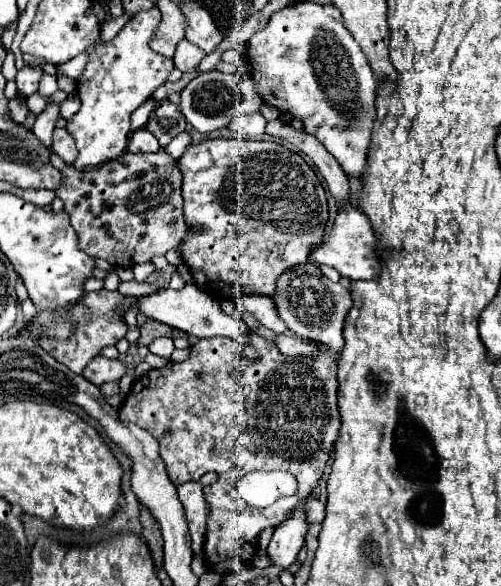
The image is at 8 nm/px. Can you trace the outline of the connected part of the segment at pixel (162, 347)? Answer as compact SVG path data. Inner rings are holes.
M155 339L151 345L149 345L149 351L159 355L159 357L165 357L165 359L171 359L173 351L175 351L175 345L171 339Z

